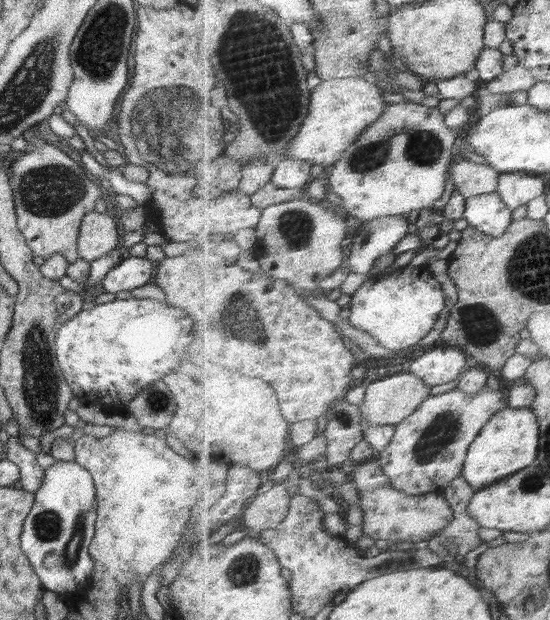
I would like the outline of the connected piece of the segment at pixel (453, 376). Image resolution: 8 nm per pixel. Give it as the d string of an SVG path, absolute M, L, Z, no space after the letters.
M433 346L413 361L410 371L423 377L427 384L436 387L444 383L456 384L468 364L472 364L472 360L460 348Z

